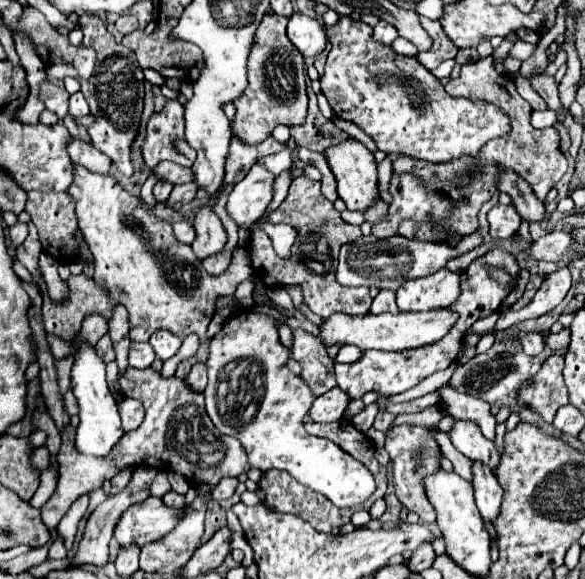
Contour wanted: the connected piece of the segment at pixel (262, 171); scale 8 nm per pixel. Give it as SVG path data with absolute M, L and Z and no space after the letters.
M254 165L244 181L234 185L226 209L238 227L250 229L262 217L274 197L274 179L276 175L264 165Z

